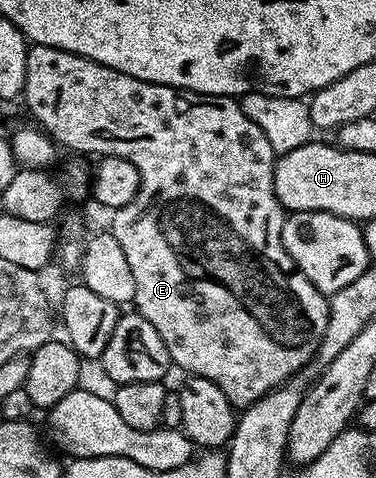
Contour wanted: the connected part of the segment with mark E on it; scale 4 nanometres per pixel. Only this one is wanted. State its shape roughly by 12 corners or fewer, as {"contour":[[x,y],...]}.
{"contour":[[27,52],[32,119],[124,158],[134,309],[232,406],[312,365],[328,299],[234,97]]}

